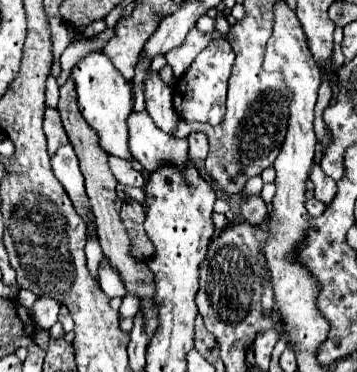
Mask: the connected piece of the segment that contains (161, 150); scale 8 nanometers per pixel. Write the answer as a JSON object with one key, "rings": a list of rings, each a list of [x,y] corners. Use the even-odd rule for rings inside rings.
{"rings":[[[133,112],[127,124],[131,154],[147,172],[155,172],[159,166],[189,166],[187,140],[177,140],[169,134],[163,134],[147,112]]]}

